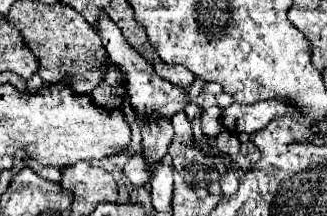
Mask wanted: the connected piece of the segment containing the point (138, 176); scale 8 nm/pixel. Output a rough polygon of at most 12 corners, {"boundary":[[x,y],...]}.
{"boundary":[[133,153],[123,173],[133,185],[145,185],[151,177],[145,159]]}

